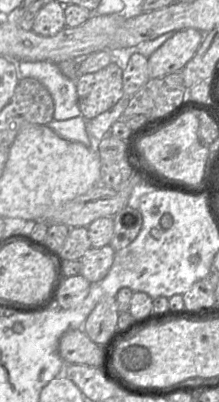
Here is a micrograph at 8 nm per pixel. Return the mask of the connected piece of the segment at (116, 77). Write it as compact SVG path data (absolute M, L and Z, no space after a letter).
M112 61L105 68L81 74L76 80L78 105L82 117L88 121L112 108L123 96L123 70Z

